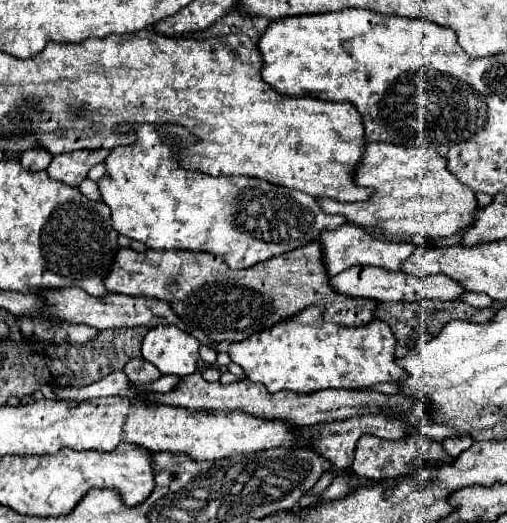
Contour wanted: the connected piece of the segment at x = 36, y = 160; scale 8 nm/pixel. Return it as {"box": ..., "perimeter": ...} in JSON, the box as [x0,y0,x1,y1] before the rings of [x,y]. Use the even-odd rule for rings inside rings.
{"box":[21,149,53,171],"perimeter":[[[29,149],[21,155],[21,165],[31,171],[45,171],[51,159],[53,155],[47,153],[47,149]]]}

